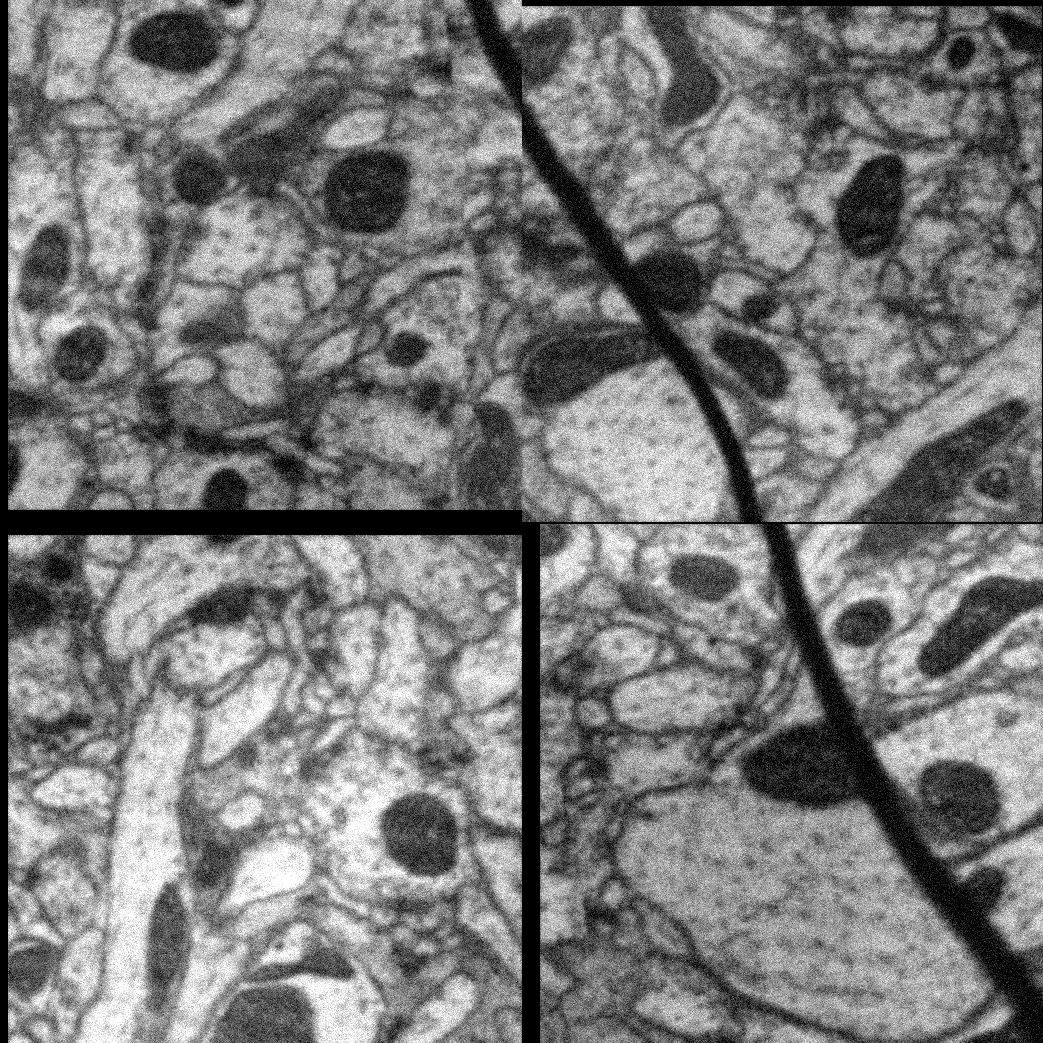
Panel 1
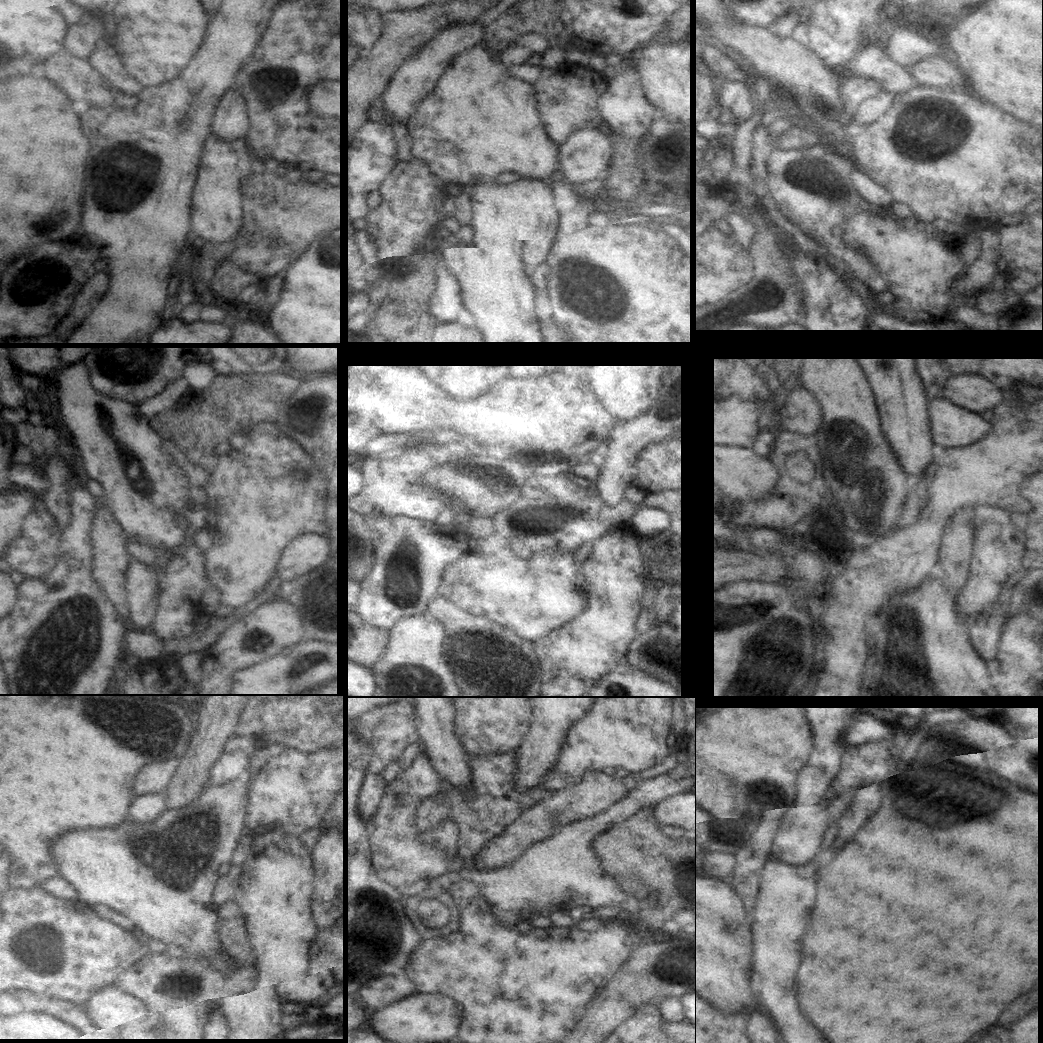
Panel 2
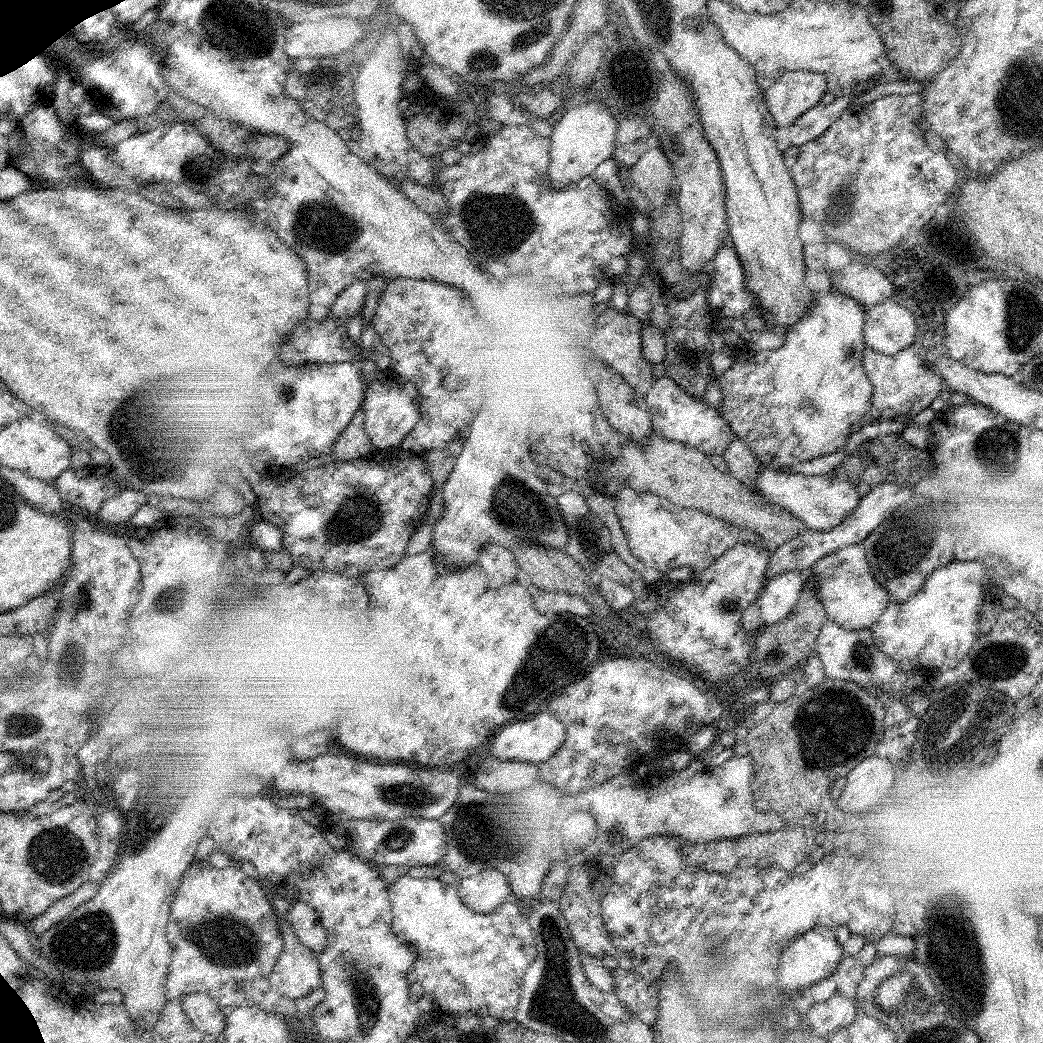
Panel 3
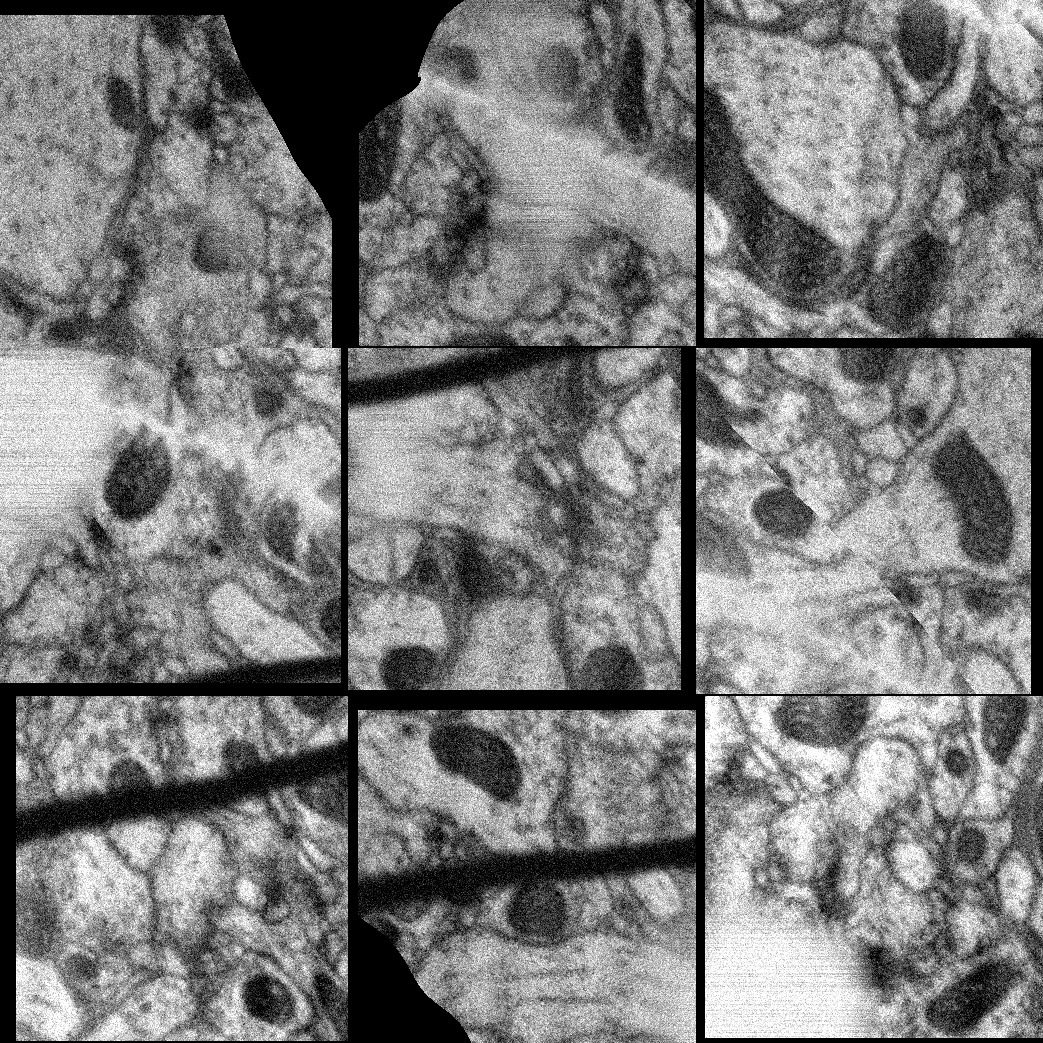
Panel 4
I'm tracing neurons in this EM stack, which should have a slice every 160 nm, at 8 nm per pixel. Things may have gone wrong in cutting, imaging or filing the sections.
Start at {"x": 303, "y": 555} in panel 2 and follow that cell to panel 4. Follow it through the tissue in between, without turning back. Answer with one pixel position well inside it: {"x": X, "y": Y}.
{"x": 912, "y": 863}

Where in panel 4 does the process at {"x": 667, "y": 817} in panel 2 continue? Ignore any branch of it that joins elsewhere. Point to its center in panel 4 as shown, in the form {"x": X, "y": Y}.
{"x": 649, "y": 878}

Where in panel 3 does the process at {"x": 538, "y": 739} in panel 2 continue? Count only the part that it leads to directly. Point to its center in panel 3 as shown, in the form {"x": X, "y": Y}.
{"x": 814, "y": 955}

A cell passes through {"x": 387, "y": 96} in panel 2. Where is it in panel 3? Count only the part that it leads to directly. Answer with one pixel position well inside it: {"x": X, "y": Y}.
{"x": 818, "y": 502}

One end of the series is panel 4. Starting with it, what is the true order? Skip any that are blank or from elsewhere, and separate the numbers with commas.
4, 1, 3, 2

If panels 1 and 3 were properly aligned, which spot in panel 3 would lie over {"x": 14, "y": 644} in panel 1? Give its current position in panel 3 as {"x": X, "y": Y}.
{"x": 930, "y": 188}

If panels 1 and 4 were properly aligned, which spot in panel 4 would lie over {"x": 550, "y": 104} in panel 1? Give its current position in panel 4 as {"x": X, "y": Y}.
{"x": 508, "y": 718}

